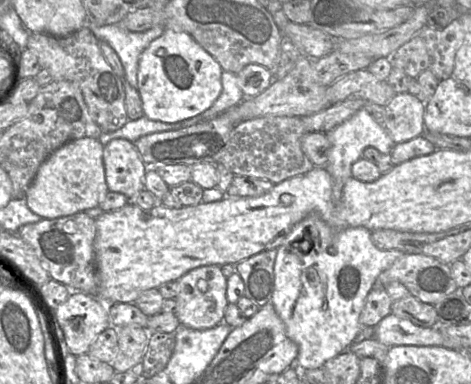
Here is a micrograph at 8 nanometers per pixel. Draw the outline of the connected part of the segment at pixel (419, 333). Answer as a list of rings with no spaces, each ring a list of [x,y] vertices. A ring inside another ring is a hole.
[[[393,314],[383,318],[374,327],[374,337],[386,347],[443,346],[444,337],[438,328],[425,328]]]

